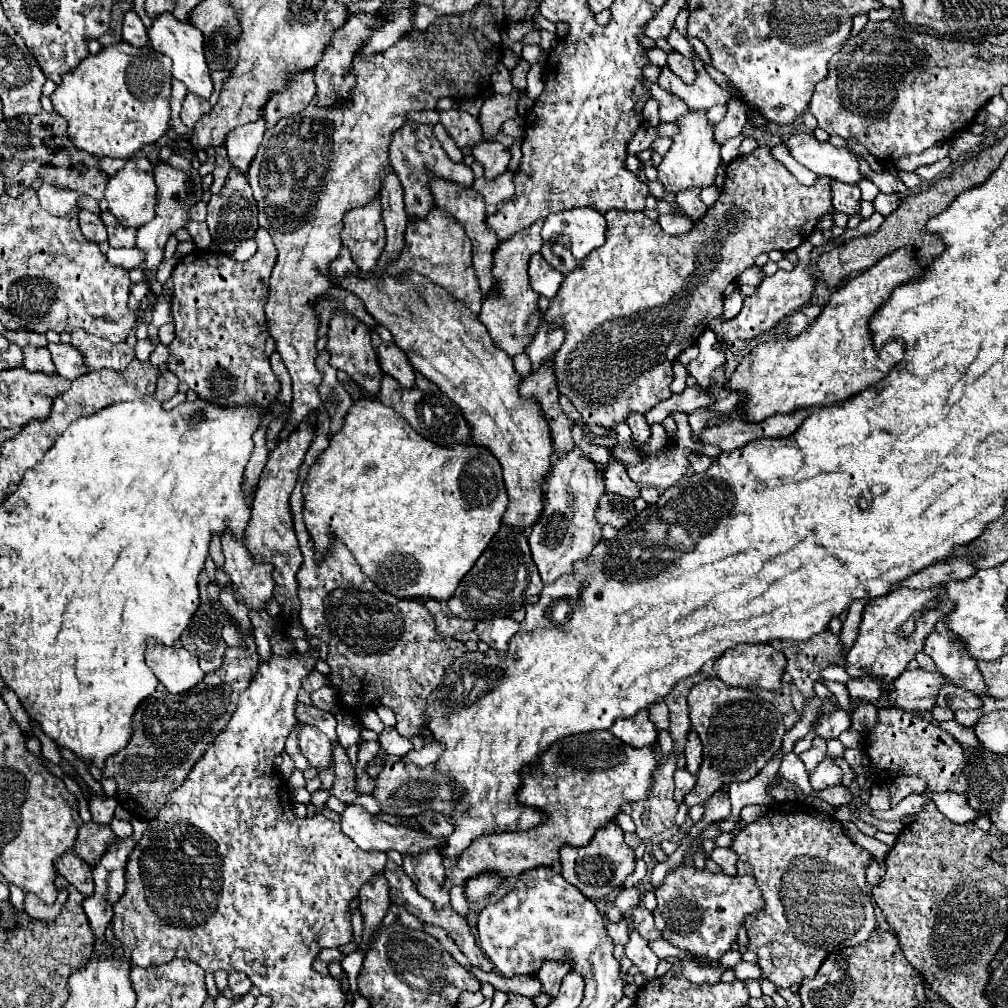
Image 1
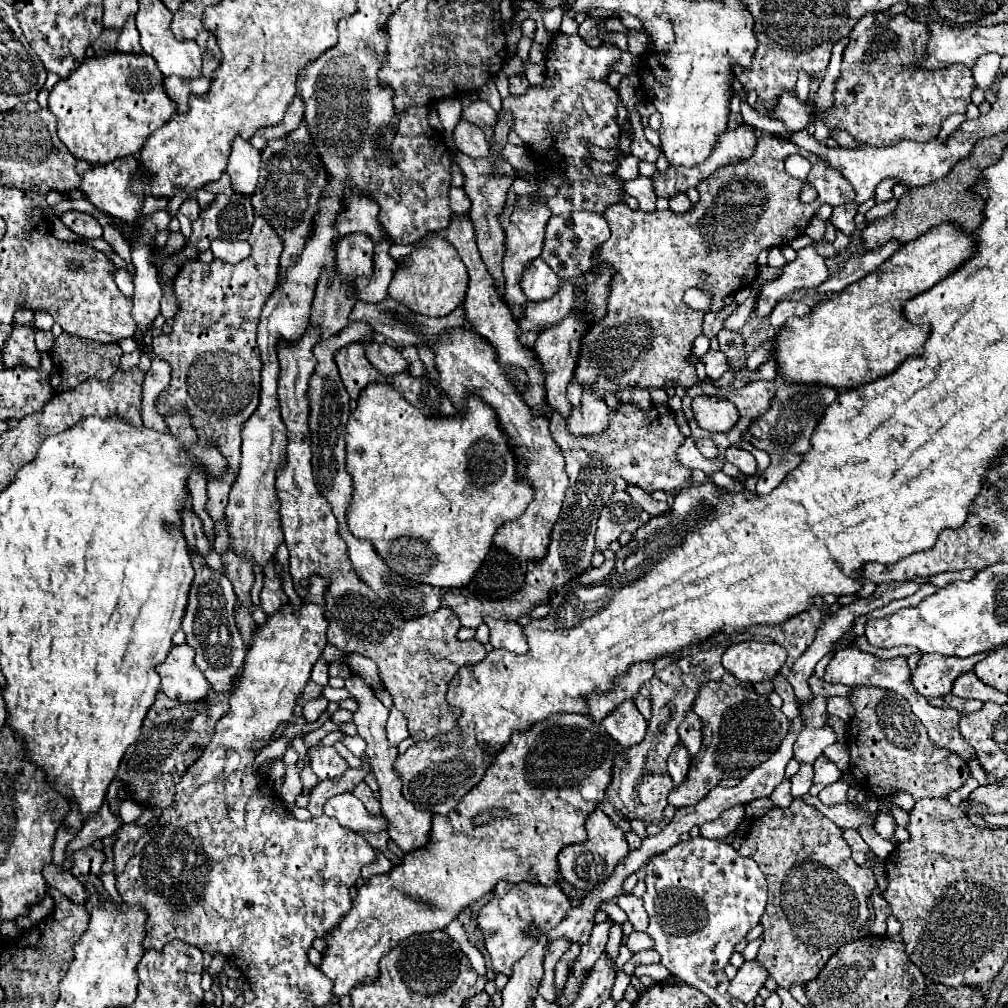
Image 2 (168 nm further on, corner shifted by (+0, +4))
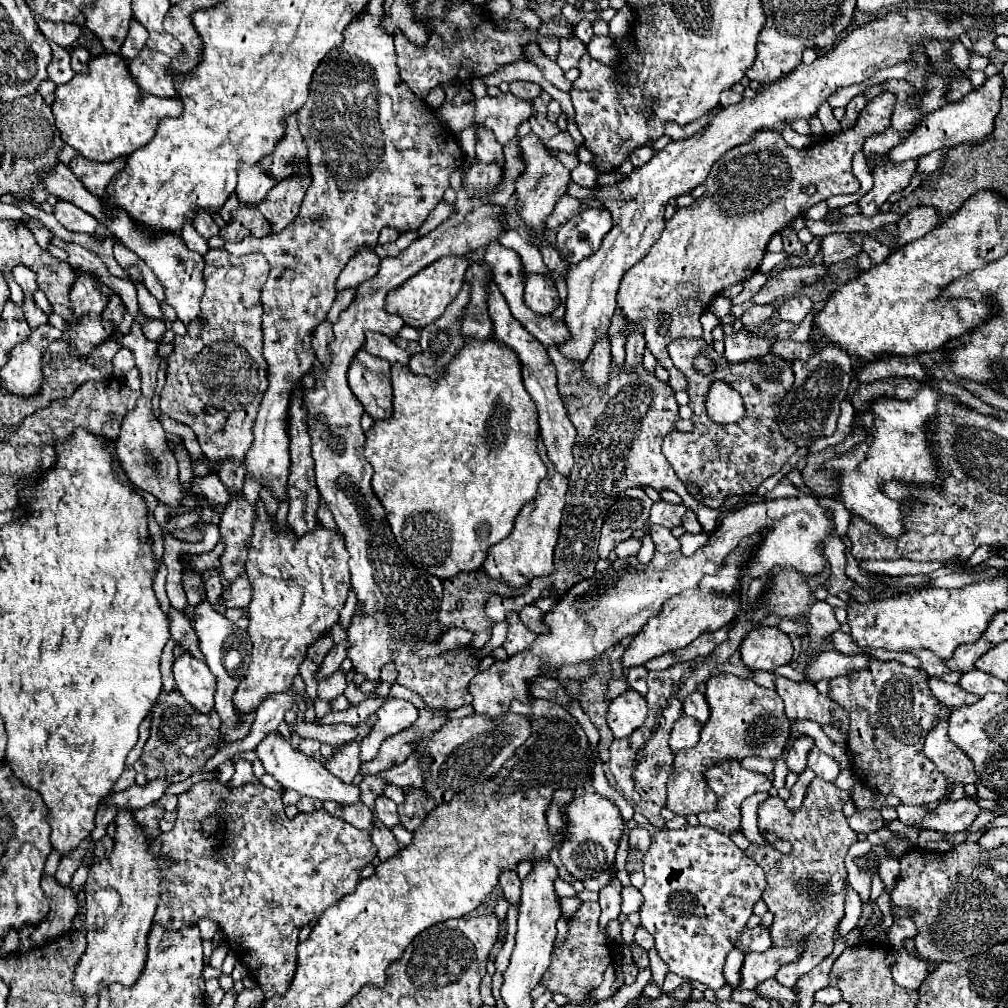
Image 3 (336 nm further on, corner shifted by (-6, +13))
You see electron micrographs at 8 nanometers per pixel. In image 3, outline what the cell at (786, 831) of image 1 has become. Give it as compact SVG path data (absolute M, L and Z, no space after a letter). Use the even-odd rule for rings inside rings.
M814 777L808 785L800 809L788 809L780 797L768 797L758 807L758 827L766 835L772 831L776 839L788 841L792 845L788 855L780 853L772 841L766 841L764 847L752 843L746 849L746 855L758 861L766 873L768 887L764 893L764 903L774 915L772 945L804 947L796 961L782 965L776 973L776 979L786 987L794 987L802 975L810 973L832 953L834 933L838 931L838 923L844 919L848 887L848 871L844 859L850 845L858 839L842 813L842 807L848 799L850 791L842 791L834 783Z

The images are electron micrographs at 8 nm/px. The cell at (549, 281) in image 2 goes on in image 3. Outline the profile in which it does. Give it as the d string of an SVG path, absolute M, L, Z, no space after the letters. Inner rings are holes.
M528 275L526 279L526 291L524 291L524 301L534 313L550 313L560 305L558 291L554 287L554 281L550 275Z

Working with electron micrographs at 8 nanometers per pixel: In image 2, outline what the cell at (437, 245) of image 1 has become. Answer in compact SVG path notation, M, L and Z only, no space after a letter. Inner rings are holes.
M432 236L424 240L416 252L404 258L404 264L394 272L388 294L390 298L404 304L416 314L446 316L464 302L466 290L468 290L468 274L460 256L456 254L456 250L448 240Z

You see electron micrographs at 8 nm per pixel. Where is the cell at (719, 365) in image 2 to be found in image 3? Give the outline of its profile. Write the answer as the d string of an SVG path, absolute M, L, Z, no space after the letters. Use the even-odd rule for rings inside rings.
M738 331L732 337L724 337L724 345L726 345L724 349L726 363L742 363L742 361L758 359L762 357L762 353L766 355L774 345L774 341L764 337L750 337L744 331Z

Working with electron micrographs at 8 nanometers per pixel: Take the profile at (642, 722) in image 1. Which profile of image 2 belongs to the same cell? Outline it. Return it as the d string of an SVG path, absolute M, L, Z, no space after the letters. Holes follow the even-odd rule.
M624 700L602 720L604 730L624 748L638 744L646 734L646 720L638 712L634 700Z

